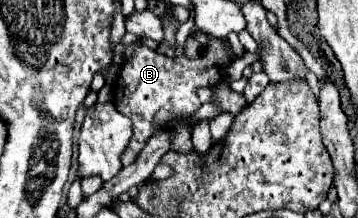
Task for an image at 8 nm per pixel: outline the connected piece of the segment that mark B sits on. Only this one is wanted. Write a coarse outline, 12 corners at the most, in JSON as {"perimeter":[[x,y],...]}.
{"perimeter":[[208,36],[196,58],[140,44],[114,82],[132,120],[122,166],[166,122],[200,108],[238,56]]}

